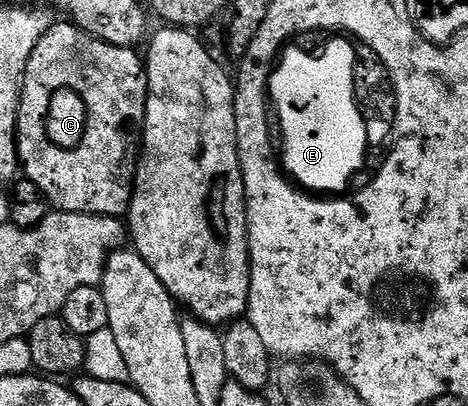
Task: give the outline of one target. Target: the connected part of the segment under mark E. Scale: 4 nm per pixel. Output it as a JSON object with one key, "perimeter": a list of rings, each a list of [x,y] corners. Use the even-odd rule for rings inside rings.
{"perimeter":[[[336,42],[332,44],[331,48],[324,53],[324,56],[319,59],[309,59],[306,55],[303,55],[300,51],[285,52],[286,59],[283,67],[276,72],[273,72],[269,81],[269,90],[274,91],[275,97],[271,100],[275,115],[278,114],[280,120],[280,126],[282,128],[282,136],[284,138],[284,156],[282,152],[282,164],[285,171],[291,176],[291,174],[298,180],[296,181],[301,187],[304,187],[307,191],[323,194],[327,188],[336,188],[338,184],[344,184],[348,181],[348,174],[350,170],[354,170],[358,164],[360,164],[360,158],[348,158],[348,104],[350,104],[350,96],[348,96],[348,46],[342,44],[342,42]]]}

